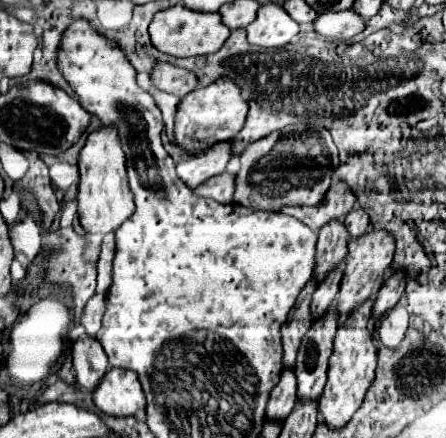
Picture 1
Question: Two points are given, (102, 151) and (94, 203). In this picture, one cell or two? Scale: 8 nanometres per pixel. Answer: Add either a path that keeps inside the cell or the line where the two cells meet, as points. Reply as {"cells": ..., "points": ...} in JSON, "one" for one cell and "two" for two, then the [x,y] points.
{"cells":"one","points":[[96,177]]}

